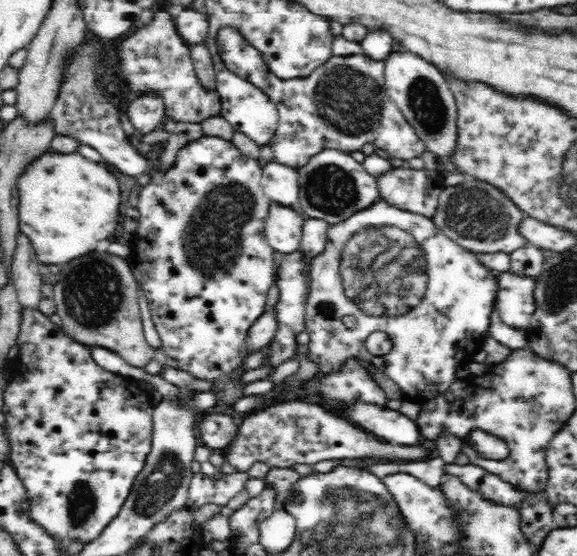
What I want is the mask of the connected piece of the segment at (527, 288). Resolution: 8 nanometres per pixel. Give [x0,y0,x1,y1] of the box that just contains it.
[495,272,537,330]

